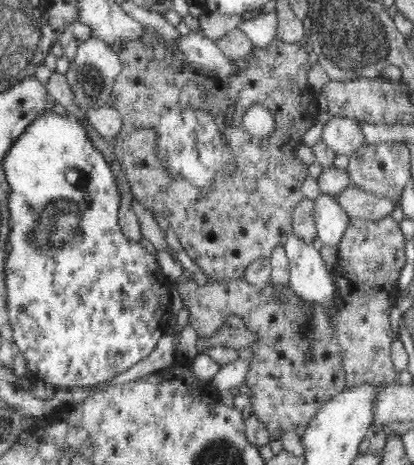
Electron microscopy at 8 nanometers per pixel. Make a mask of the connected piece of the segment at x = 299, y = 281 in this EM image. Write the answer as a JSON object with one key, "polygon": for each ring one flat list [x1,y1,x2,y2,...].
{"polygon":[[294,231,285,240,283,247,290,266,290,287,303,300,325,306,331,301,333,281,320,252]]}

